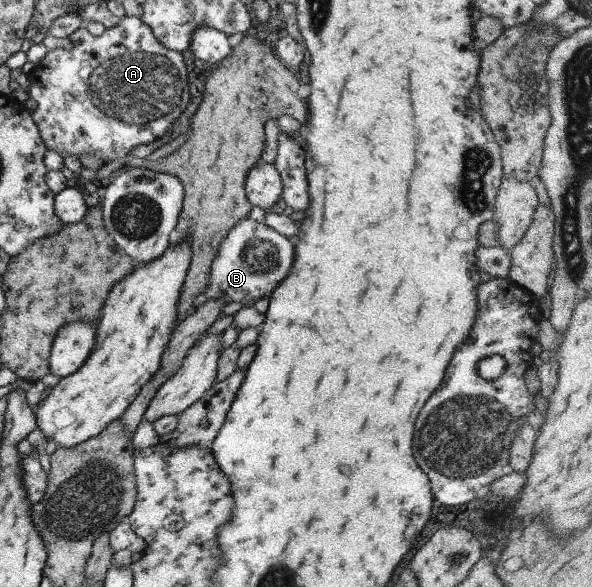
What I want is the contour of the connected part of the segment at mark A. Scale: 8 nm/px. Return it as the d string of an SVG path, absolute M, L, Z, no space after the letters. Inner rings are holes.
M125 16L121 18L120 23L117 23L113 28L107 28L99 37L93 37L93 35L90 35L86 31L85 27L80 27L67 38L71 41L71 49L57 47L53 51L46 51L43 59L35 64L34 68L28 74L33 84L29 86L27 93L29 99L34 103L34 111L29 113L34 120L40 139L43 141L46 150L51 149L62 158L65 156L64 153L75 156L78 156L80 153L88 153L94 158L103 160L104 163L109 163L116 158L126 156L137 145L151 143L159 139L172 123L176 121L178 116L183 113L187 104L189 104L190 95L186 71L187 66L189 66L189 58L187 55L181 55L178 52L166 49L161 42L155 40L151 29L147 25L144 25L137 17Z

